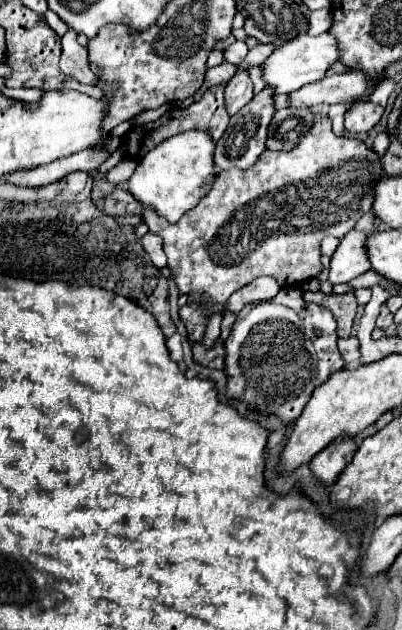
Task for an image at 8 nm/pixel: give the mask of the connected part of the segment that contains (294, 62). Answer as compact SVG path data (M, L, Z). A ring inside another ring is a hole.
M299 34L297 38L279 46L267 58L267 62L261 66L263 80L267 86L273 86L279 94L291 94L309 82L317 82L325 78L325 72L337 62L337 58L339 58L339 46L333 34L319 34L319 36Z

